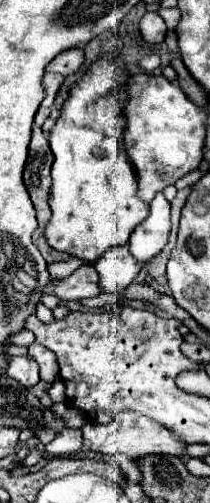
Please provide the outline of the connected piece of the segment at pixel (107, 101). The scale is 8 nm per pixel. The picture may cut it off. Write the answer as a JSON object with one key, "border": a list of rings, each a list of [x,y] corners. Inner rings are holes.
{"border":[[[102,57],[92,63],[86,75],[72,87],[60,119],[50,131],[54,165],[48,205],[52,217],[44,227],[44,237],[52,249],[78,257],[84,263],[98,261],[108,249],[126,245],[130,239],[128,249],[132,257],[138,265],[146,265],[164,249],[170,235],[170,203],[164,193],[158,193],[150,207],[136,197],[136,173],[122,147],[122,103],[126,99],[122,85],[126,79],[122,57]]]}

